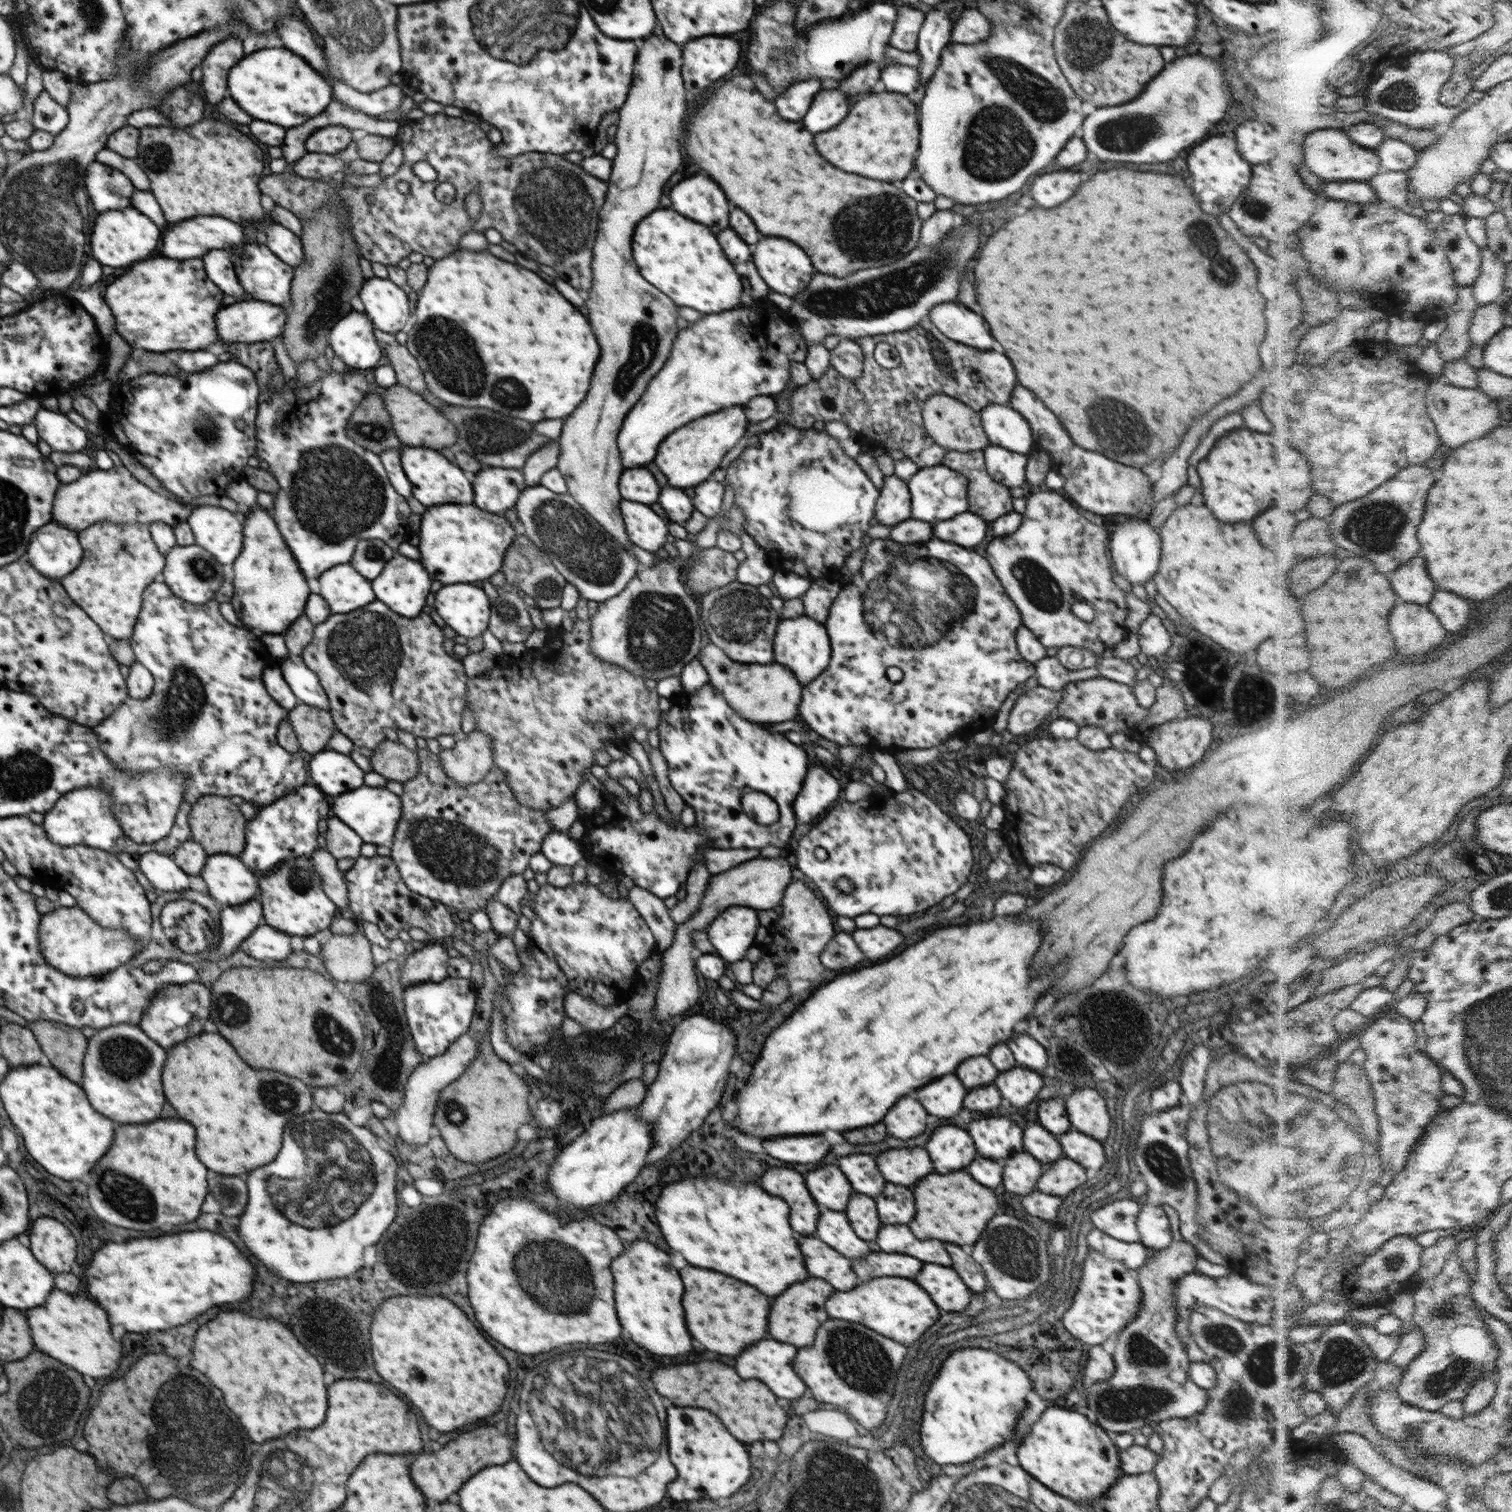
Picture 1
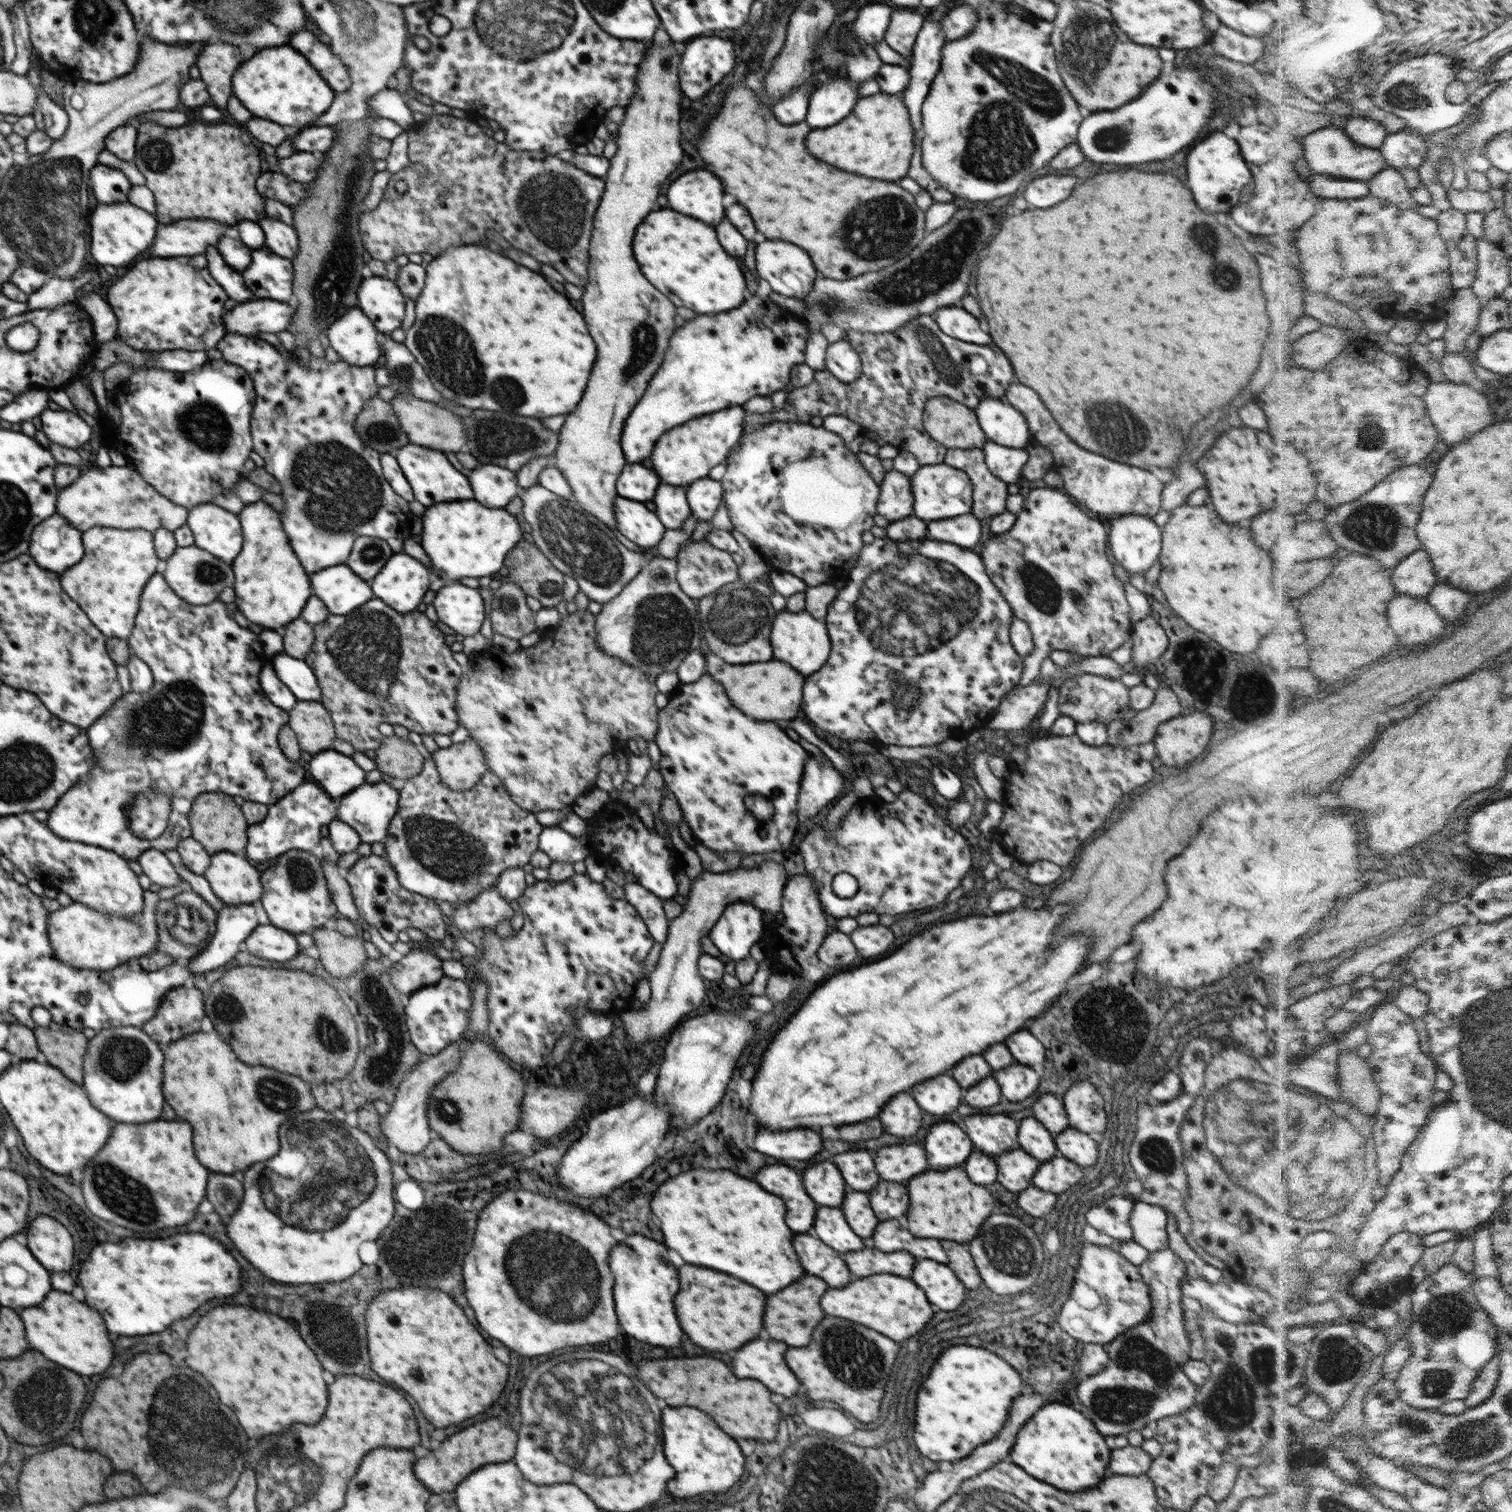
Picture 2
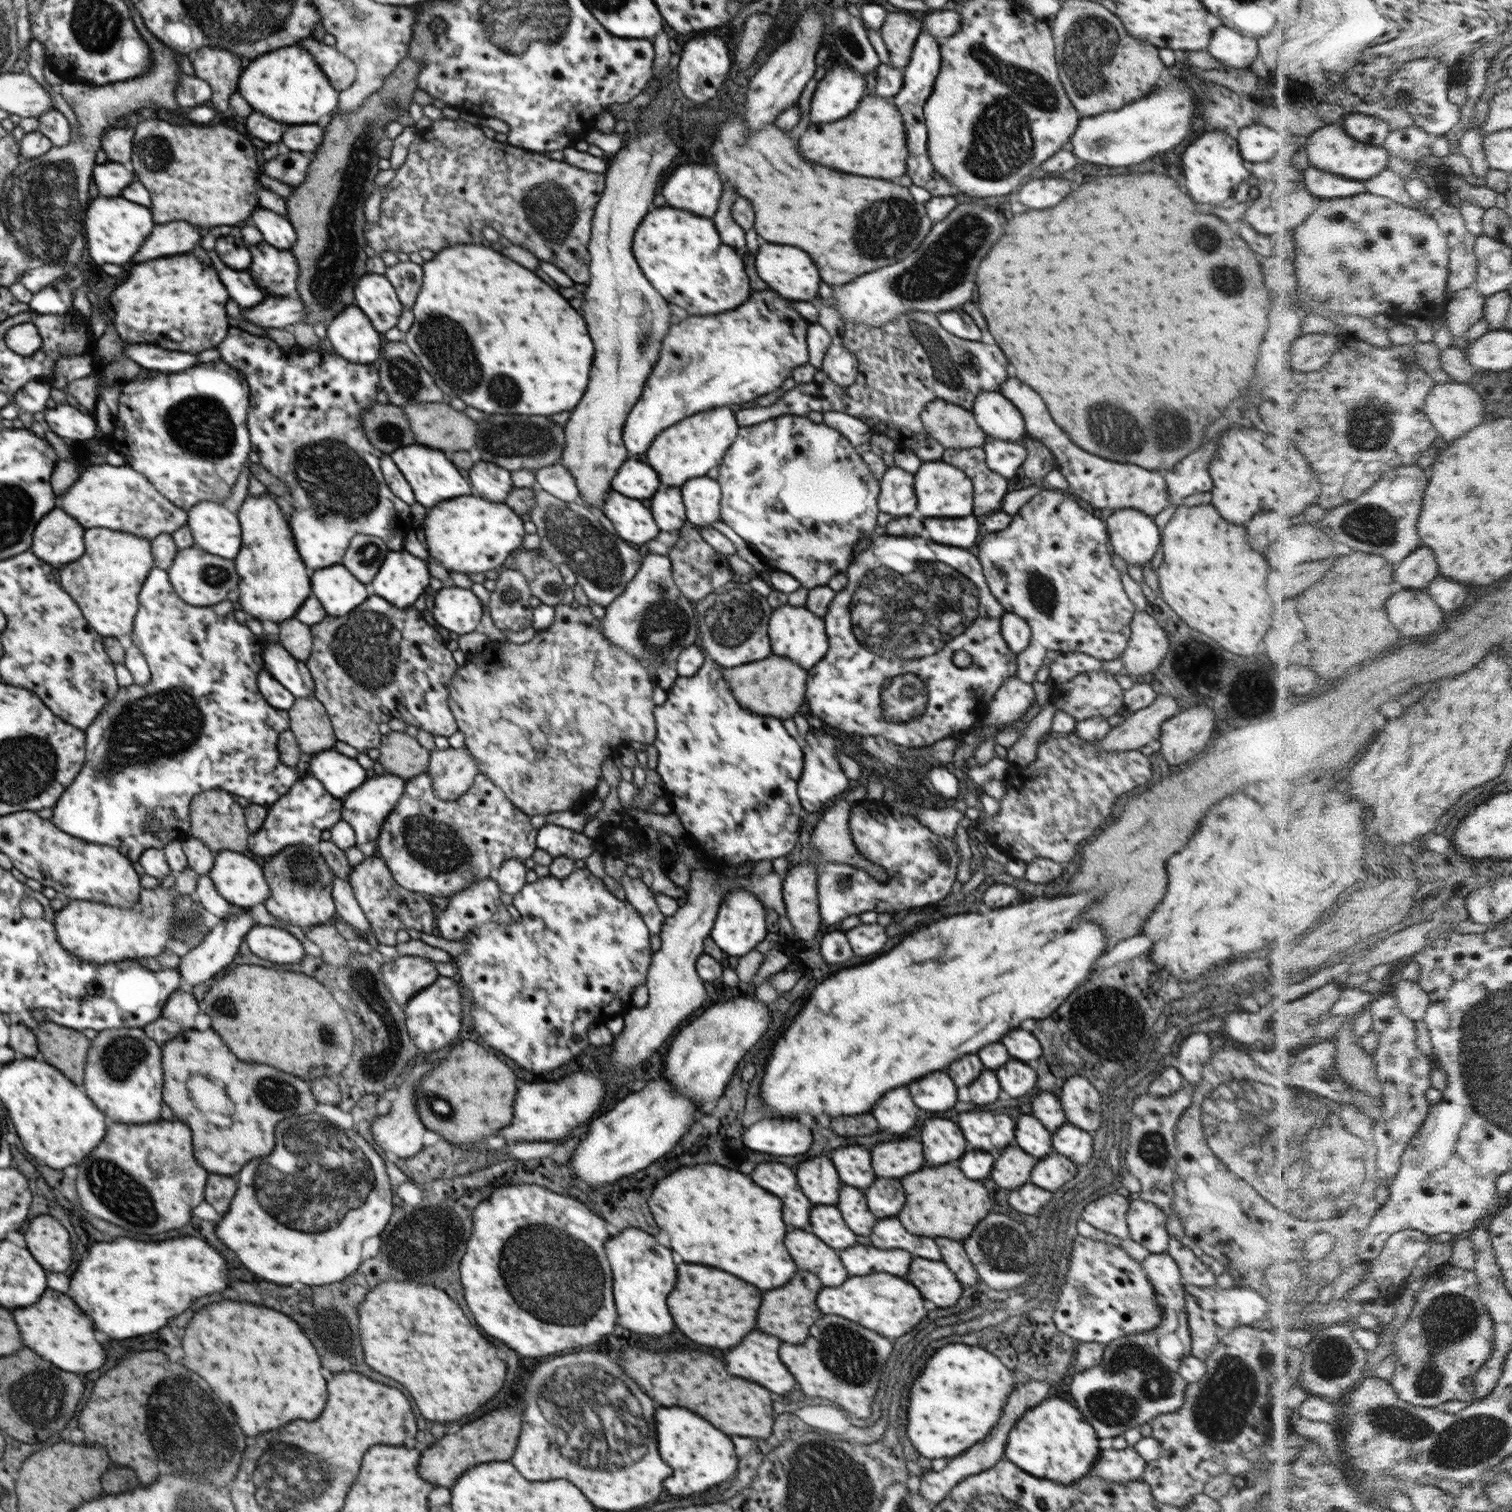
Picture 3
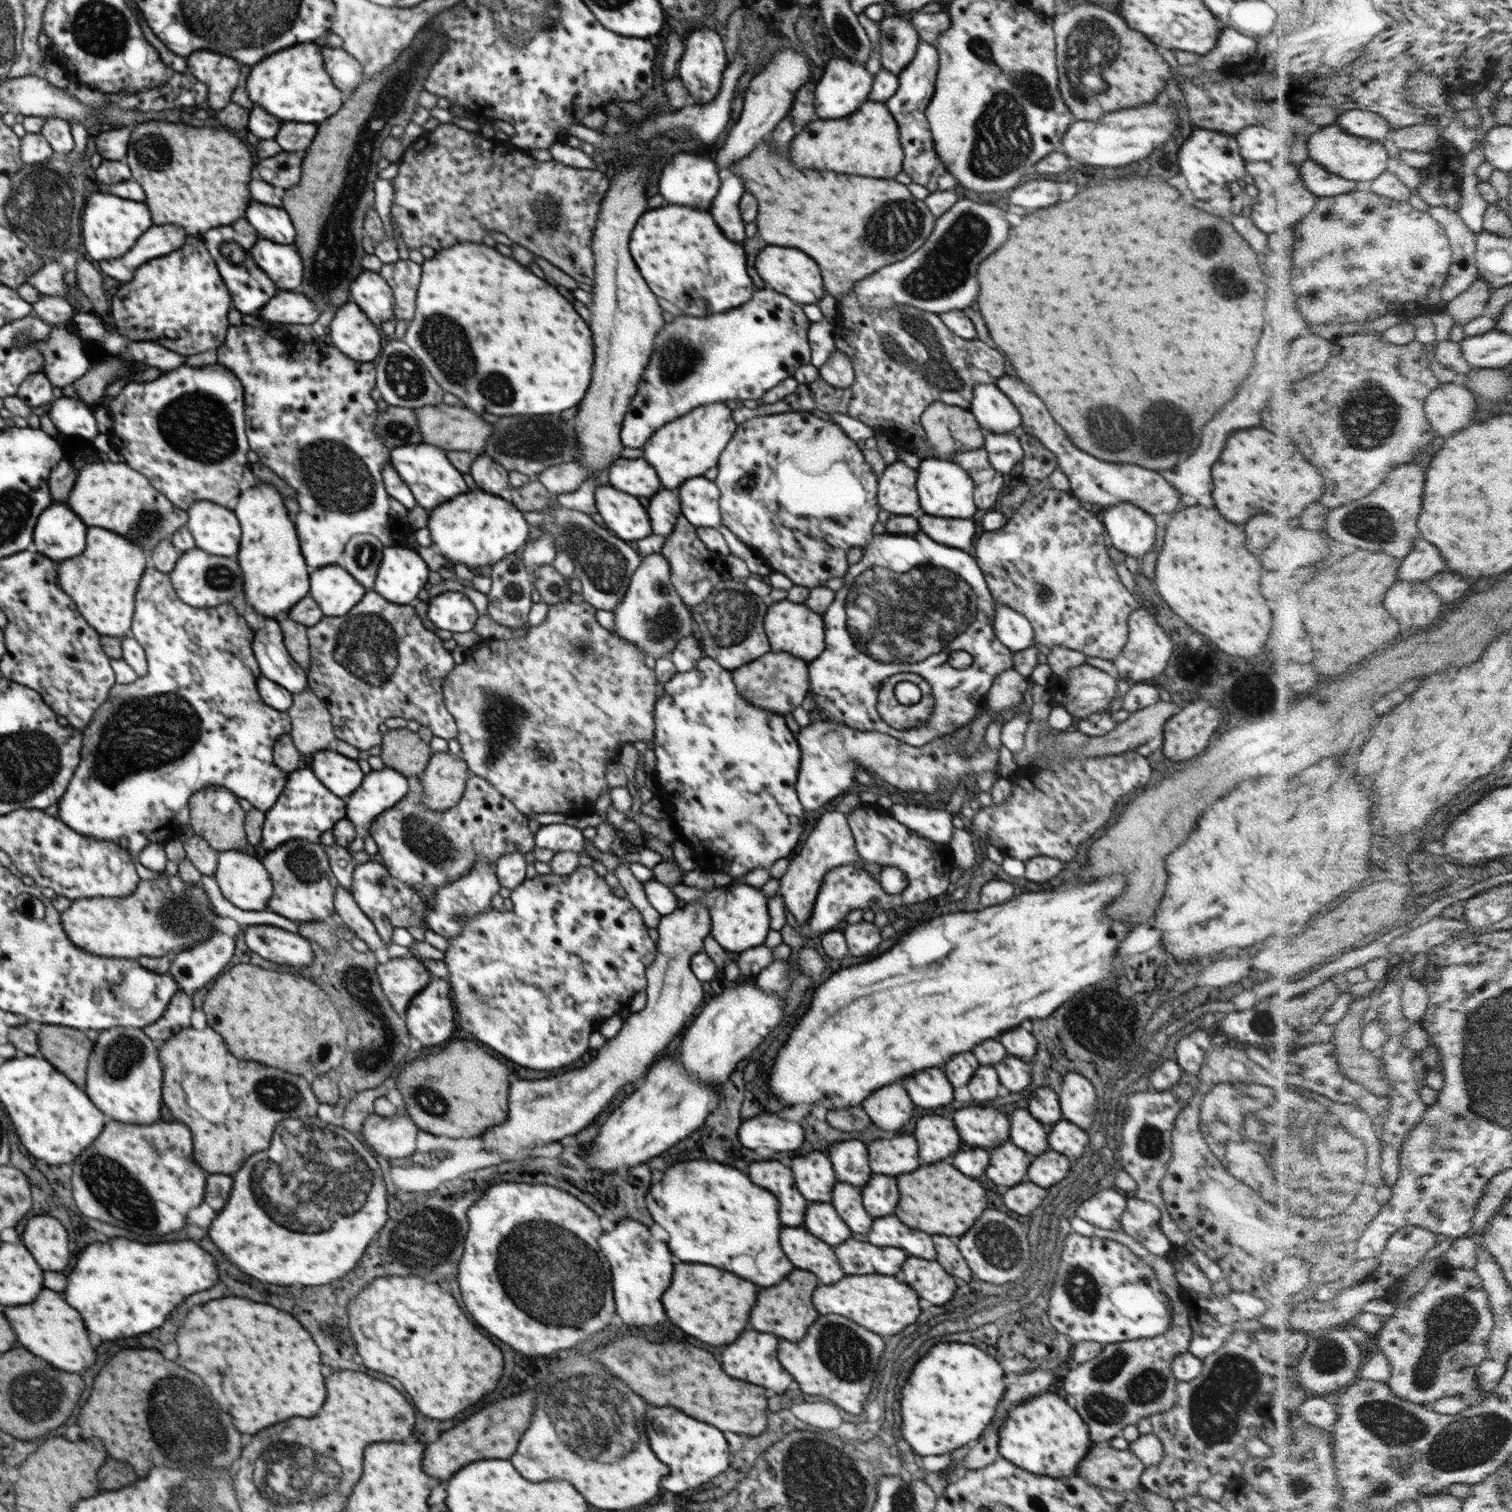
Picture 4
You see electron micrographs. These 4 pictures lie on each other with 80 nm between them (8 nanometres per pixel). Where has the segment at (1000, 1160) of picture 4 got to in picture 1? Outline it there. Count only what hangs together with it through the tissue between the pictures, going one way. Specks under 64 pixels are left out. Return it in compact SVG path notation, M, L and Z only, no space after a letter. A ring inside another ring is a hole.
M1014 1154L1004 1166L1004 1188L1012 1194L1030 1194L1036 1190L1036 1182L1042 1176L1042 1164L1030 1154Z

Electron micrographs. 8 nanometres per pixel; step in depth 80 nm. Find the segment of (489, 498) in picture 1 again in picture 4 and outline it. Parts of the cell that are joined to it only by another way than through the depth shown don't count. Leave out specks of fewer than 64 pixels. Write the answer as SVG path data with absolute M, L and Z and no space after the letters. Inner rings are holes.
M480 456L472 464L469 474L477 484L480 491L485 491L496 496L507 495L510 484L507 471L488 456Z

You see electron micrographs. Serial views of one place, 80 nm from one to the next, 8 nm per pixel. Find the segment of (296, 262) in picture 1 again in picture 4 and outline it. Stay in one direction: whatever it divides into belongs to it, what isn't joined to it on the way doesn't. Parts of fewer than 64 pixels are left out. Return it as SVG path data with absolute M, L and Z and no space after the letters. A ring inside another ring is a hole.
M252 200L246 210L245 219L263 239L280 245L295 243L294 225L283 208Z

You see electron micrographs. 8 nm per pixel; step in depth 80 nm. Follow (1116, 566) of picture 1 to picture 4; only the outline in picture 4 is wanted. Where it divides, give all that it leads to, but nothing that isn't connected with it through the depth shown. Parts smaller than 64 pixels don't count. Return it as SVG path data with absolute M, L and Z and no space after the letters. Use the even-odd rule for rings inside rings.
M1118 502L1108 507L1103 520L1109 545L1137 560L1153 549L1156 524L1152 515L1132 502Z

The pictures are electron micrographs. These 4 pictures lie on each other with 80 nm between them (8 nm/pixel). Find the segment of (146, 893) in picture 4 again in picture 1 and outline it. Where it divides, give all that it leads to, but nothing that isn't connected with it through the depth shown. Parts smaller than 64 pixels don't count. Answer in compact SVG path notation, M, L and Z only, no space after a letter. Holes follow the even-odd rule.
M62 907L41 916L39 924L39 945L45 961L62 974L68 976L98 976L116 970L130 961L144 947L146 942L133 938L121 928L104 928L90 918L80 907Z

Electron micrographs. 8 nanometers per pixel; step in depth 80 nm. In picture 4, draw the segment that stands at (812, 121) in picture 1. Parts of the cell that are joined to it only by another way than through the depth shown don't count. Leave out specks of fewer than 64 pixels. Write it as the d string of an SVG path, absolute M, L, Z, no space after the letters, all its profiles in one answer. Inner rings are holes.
M829 58L815 88L815 114L820 119L828 120L844 118L856 112L860 105L868 100L873 78L865 65L840 58Z

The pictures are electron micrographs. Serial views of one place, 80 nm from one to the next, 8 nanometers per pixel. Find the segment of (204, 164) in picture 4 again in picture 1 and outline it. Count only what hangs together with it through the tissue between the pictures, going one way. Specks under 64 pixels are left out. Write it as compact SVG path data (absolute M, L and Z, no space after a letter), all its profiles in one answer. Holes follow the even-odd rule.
M202 119L188 130L163 126L139 129L136 162L150 178L152 192L168 222L194 216L222 216L232 222L258 221L264 216L258 182L264 168L262 148L236 128Z

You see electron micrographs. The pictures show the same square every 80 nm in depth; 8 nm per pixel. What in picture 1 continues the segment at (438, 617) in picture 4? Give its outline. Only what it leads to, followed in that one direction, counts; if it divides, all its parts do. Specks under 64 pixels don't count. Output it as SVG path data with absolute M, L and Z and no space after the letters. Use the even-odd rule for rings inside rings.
M456 583L443 585L435 592L435 605L433 607L445 620L456 634L466 638L476 638L489 628L489 618L491 615L491 600L480 587L472 583Z

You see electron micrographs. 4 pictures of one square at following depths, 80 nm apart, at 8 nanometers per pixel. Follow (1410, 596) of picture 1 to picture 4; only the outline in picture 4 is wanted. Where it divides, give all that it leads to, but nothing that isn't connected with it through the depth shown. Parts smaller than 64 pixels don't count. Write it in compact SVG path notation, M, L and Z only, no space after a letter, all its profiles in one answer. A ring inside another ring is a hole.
M1418 538L1415 549L1400 562L1400 580L1411 580L1412 582L1430 582L1437 574L1446 568L1446 560L1438 546L1432 542Z

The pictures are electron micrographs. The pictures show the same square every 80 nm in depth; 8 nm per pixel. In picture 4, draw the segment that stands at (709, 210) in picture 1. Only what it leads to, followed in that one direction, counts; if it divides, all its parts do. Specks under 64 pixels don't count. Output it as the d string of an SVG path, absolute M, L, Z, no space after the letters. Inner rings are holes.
M680 154L664 166L658 188L670 204L708 210L720 188L718 168L712 160Z

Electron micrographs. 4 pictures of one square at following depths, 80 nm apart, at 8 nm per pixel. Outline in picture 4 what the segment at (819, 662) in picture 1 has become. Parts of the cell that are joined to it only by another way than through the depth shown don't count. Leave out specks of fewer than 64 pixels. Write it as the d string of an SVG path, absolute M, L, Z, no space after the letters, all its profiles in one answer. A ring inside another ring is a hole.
M783 599L782 601L770 601L768 614L764 620L764 628L768 634L768 640L772 644L772 652L790 652L800 657L807 663L818 658L825 649L825 630L821 614L810 610L804 603L794 603Z

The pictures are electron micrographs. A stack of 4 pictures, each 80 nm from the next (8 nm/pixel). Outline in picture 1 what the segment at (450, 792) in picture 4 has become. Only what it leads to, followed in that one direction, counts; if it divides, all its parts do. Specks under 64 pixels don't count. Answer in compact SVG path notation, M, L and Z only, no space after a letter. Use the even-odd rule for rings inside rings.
M480 730L460 734L452 749L442 749L438 758L443 762L444 772L456 786L476 784L486 777L495 765L492 758L492 740Z

